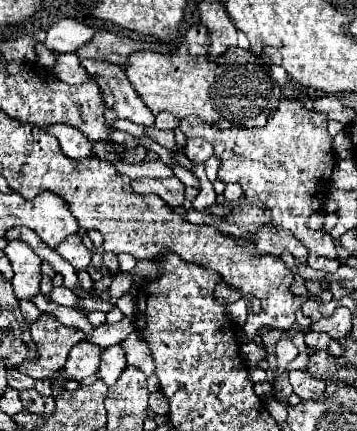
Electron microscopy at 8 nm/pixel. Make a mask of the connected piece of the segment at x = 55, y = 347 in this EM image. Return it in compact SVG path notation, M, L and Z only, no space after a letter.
M43 314L35 324L31 324L31 338L37 344L39 360L23 362L21 372L35 380L43 380L65 364L69 350L79 340L85 340L85 334L79 328L65 328L53 316Z

